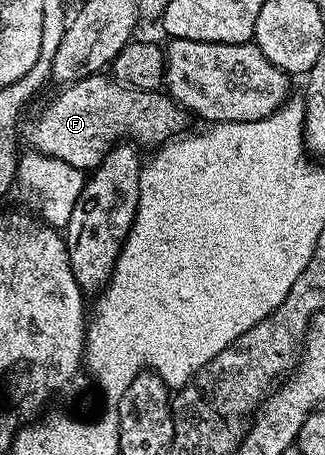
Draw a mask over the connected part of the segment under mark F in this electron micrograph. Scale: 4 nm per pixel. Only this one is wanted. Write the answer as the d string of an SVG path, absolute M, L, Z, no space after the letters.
M107 74L87 76L62 90L32 126L30 147L80 170L93 170L107 151L120 142L155 150L186 129L186 111L163 90L134 88Z

